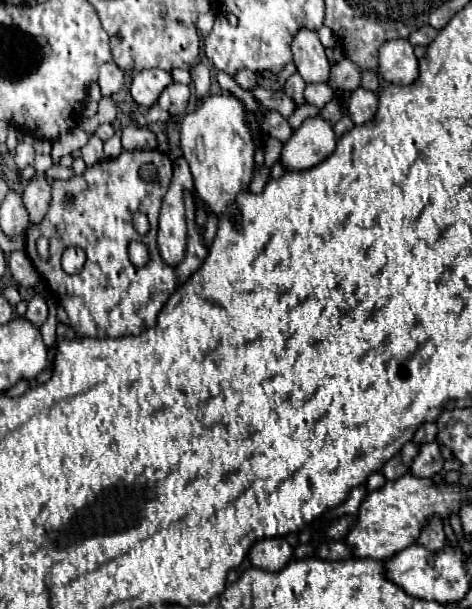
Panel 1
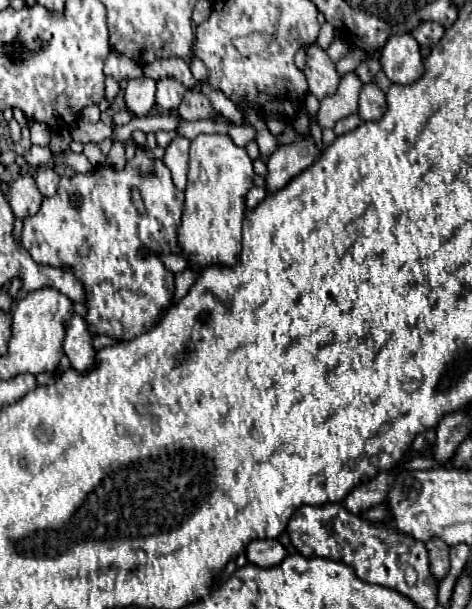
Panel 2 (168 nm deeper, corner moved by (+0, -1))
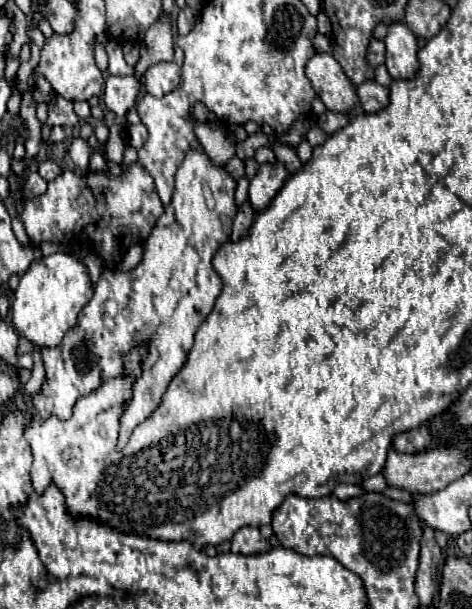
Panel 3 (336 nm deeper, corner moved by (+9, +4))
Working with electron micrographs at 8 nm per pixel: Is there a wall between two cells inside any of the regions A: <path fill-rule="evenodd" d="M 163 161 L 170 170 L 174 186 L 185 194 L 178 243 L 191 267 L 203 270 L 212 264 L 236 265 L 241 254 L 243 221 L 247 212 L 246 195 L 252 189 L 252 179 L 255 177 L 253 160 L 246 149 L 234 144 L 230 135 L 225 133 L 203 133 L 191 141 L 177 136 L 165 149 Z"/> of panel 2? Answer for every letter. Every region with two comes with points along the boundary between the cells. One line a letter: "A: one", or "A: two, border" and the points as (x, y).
A: two, border (191, 141), (188, 146), (188, 170), (184, 191)

